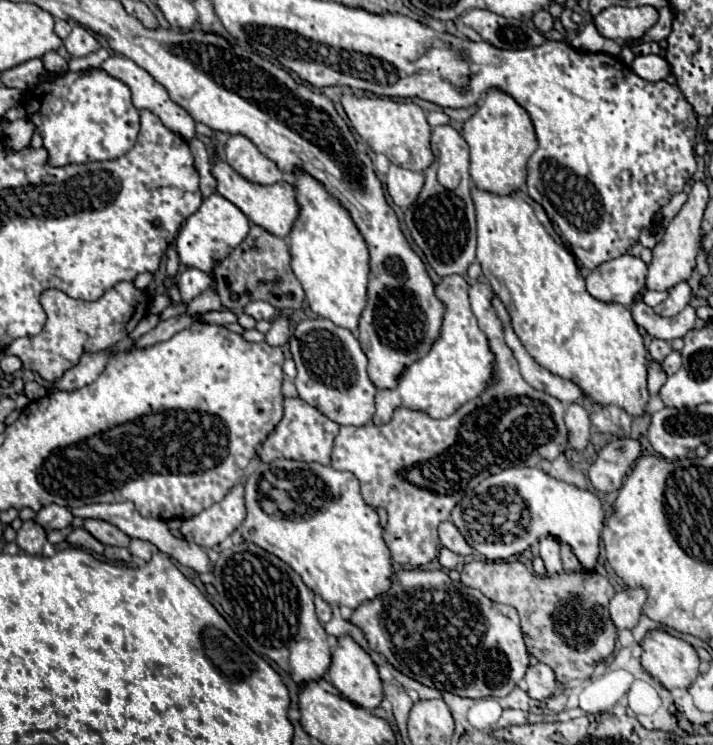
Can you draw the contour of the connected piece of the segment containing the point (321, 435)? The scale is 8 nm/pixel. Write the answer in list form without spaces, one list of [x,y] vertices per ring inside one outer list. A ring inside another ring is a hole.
[[[286,399],[284,401],[284,417],[278,423],[276,431],[262,443],[260,459],[264,463],[274,461],[278,457],[298,459],[298,461],[316,461],[322,465],[330,465],[334,437],[338,435],[338,423],[322,415],[316,407],[308,405],[304,399]]]

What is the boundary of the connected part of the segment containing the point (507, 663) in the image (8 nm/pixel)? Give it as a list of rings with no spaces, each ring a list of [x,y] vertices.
[[[402,569],[402,577],[392,575],[390,581],[392,585],[382,597],[378,595],[354,609],[350,623],[362,629],[370,649],[382,653],[394,669],[426,687],[452,691],[470,699],[506,697],[518,685],[528,669],[528,653],[514,607],[490,601],[480,591],[452,581],[444,571]]]

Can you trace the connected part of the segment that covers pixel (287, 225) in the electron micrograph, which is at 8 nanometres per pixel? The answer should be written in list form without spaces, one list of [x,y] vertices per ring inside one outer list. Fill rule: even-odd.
[[[212,147],[210,165],[212,165],[212,177],[218,181],[218,193],[222,197],[226,197],[228,201],[232,201],[254,225],[260,225],[260,227],[268,229],[272,235],[278,235],[278,237],[286,237],[290,233],[292,223],[298,217],[294,187],[290,183],[286,183],[286,181],[280,181],[280,183],[274,183],[274,185],[252,183],[252,181],[244,179],[240,173],[236,173],[226,163],[226,157],[218,151],[218,147]]]

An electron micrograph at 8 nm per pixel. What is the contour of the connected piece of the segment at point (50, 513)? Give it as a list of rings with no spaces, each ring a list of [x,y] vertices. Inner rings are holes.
[[[48,505],[36,515],[36,523],[40,523],[44,529],[64,529],[72,523],[72,519],[72,513],[60,505]]]

